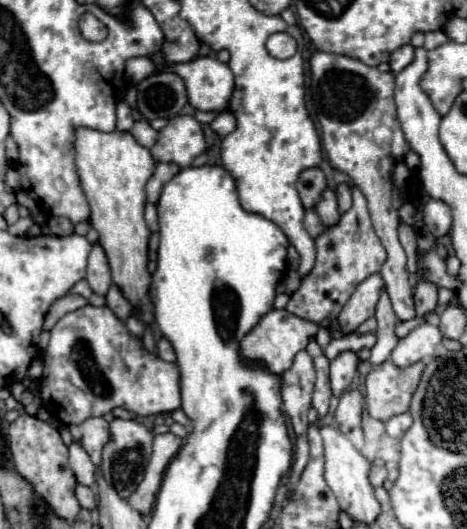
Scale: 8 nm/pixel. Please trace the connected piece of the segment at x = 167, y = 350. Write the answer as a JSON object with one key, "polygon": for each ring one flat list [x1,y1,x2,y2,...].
{"polygon":[[161,338,159,342,157,342,157,356,159,358,163,358,165,362,175,362,175,350,173,350,173,346,169,344,169,340,167,338]]}

